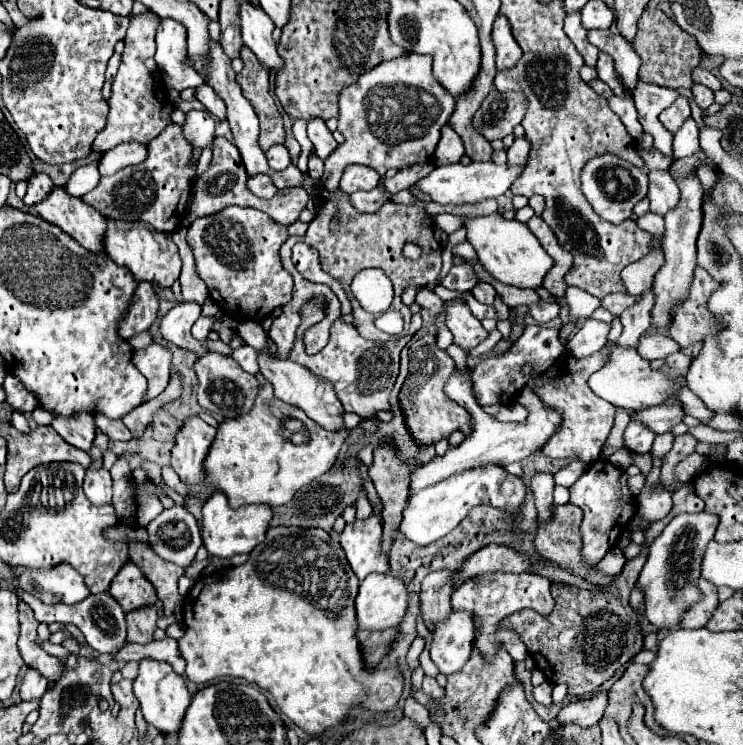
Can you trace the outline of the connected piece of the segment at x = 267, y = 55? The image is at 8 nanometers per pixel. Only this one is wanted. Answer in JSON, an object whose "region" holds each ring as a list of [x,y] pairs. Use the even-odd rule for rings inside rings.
{"region":[[[247,2],[241,4],[239,16],[245,46],[253,50],[263,68],[267,68],[271,74],[277,74],[283,68],[283,58],[277,52],[277,42],[271,38],[275,24],[261,8],[251,6]]]}

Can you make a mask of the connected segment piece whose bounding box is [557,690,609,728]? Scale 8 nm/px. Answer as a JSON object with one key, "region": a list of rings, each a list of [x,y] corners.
{"region":[[[603,690],[603,692],[599,692],[587,700],[567,704],[559,712],[557,724],[579,724],[583,728],[595,726],[603,718],[603,712],[607,708],[607,698],[609,698],[609,692]]]}

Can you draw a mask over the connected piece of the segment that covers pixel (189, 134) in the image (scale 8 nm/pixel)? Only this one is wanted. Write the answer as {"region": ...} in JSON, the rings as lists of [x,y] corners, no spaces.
{"region":[[[191,110],[187,112],[187,122],[183,126],[183,136],[191,146],[197,148],[207,148],[211,146],[215,138],[215,122],[207,112],[197,112]]]}

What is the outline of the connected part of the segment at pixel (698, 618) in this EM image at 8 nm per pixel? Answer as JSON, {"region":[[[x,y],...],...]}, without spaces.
{"region":[[[699,578],[695,584],[701,590],[701,600],[691,604],[691,608],[687,608],[687,614],[683,614],[683,628],[703,628],[719,604],[717,588],[711,582]]]}

